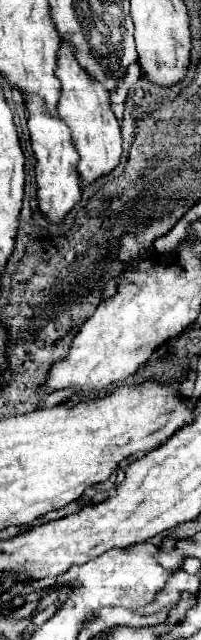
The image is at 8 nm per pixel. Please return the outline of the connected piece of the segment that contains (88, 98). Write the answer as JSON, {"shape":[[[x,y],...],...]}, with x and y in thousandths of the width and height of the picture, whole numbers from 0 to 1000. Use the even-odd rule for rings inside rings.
{"shape":[[[299,66],[299,78],[279,91],[289,91],[279,122],[308,131],[308,150],[289,156],[279,175],[358,203],[358,219],[398,241],[388,269],[418,278],[418,288],[448,288],[587,259],[607,244],[597,194],[547,166],[547,144],[517,138],[517,131],[458,125],[458,119],[388,100],[368,88],[368,75],[348,75],[348,69],[328,66]]]}

